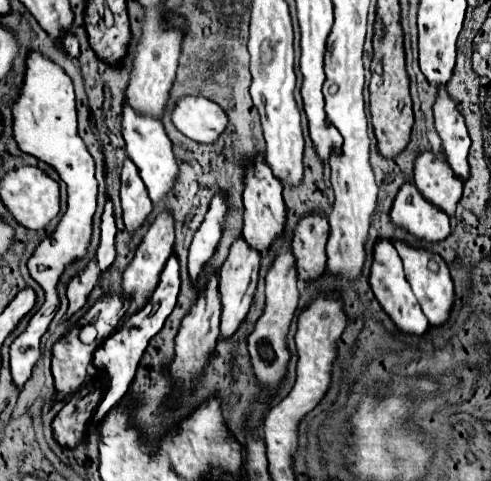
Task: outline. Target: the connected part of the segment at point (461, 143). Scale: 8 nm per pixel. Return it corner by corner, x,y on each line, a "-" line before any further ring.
440,87
440,93
434,105
434,119
436,119
436,131
442,139
442,149
448,165
452,167
456,177
466,181
470,177
470,171
468,171
470,137
464,125
464,117
456,111
454,101
444,93
444,87

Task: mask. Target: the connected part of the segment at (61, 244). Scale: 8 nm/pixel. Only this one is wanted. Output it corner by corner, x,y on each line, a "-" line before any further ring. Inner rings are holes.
40,53
28,55
26,61
26,79
20,97
14,103
14,139
18,141
24,153
36,155
38,159
50,163
62,181
68,185
68,209
60,219
56,231
48,235
34,251
28,261
28,269
32,279
36,279
46,291
46,301
40,311
34,313
24,333
20,333
10,345
10,371
12,383
16,389
22,389
26,381
32,377
32,369
40,359
40,339
46,333
50,321
54,319
60,299
58,299
58,283
66,267
72,265
78,257
84,257
92,239
92,217
96,213
96,197
98,197
98,181
94,177
94,159
88,153
84,141
76,131
76,105
74,105
74,87
70,77
50,59

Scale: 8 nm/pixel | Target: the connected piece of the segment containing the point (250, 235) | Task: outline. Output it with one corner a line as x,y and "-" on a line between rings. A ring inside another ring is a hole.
262,157
256,159
254,167
246,175
246,187
244,187
244,241
252,249
258,249
260,255
266,255
274,243
284,233
284,223
286,223
286,205
282,199
282,185
280,181
272,175
270,167
262,161

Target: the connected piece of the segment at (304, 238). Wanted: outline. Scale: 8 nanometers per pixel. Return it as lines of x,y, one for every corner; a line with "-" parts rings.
312,213
312,215
306,215
298,223
294,239
292,239
292,253
294,253
294,259
298,263
298,279
300,281
310,283
310,281
318,281
324,275
324,269
326,269
324,245
326,245
326,241
328,241
328,221
324,215

